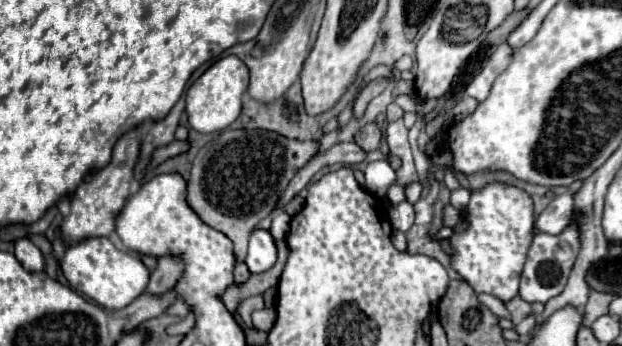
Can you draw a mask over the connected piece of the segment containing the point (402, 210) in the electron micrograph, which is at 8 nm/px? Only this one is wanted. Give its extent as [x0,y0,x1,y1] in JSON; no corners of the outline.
[389,202,415,232]

